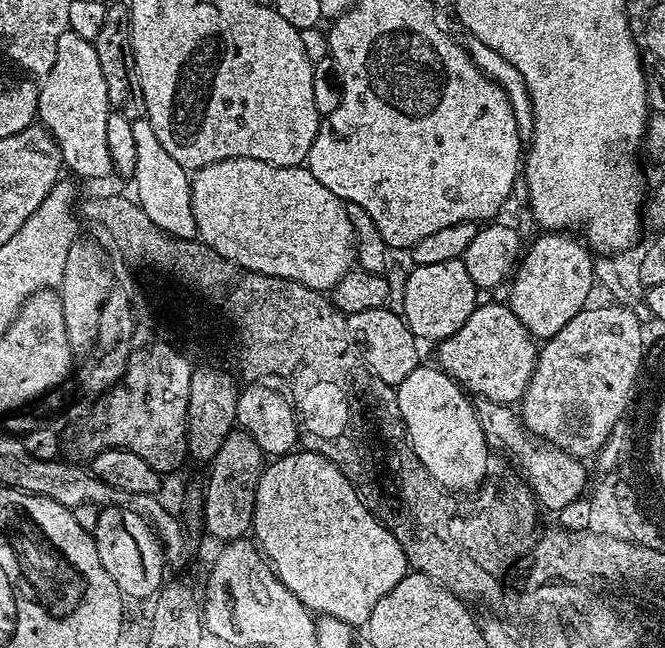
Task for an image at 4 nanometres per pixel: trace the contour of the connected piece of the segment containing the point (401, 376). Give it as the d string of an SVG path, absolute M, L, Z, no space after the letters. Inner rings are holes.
M391 307L361 310L346 316L348 337L360 361L382 382L390 385L401 384L410 375L410 370L421 367L420 352L416 336L408 329L399 311L391 312Z

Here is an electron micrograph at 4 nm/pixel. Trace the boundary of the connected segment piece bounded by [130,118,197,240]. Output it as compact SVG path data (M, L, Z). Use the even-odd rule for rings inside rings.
M145 118L132 121L134 126L134 146L138 150L138 162L134 162L134 174L130 177L131 183L136 183L134 193L137 203L149 216L150 220L166 234L177 236L183 240L197 237L194 220L192 189L189 169L178 166L162 142L158 142L158 134L154 134L154 126Z

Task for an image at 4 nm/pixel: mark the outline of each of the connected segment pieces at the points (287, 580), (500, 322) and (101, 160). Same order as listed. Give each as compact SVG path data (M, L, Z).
M293 450L286 456L275 457L261 472L251 535L286 590L293 592L309 612L340 618L353 626L367 625L370 610L410 571L398 538L366 510L345 476L317 452Z
M481 303L466 318L466 326L439 341L435 363L455 380L465 392L481 400L498 402L509 406L519 405L536 369L537 341L518 322L507 303Z
M64 32L56 43L58 54L54 54L54 66L50 66L50 74L43 77L39 85L38 120L49 134L56 139L63 167L73 172L73 177L81 176L84 180L100 180L103 176L112 176L114 169L110 162L110 150L106 147L106 118L109 114L106 98L106 78L102 74L102 66L98 63L98 50L95 43L86 38L78 38L78 34Z

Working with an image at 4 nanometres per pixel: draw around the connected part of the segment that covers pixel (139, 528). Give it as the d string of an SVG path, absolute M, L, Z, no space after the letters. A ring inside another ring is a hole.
M119 506L101 507L95 533L98 558L106 566L106 574L114 578L114 586L129 601L155 597L165 583L166 557L152 525L128 508Z

